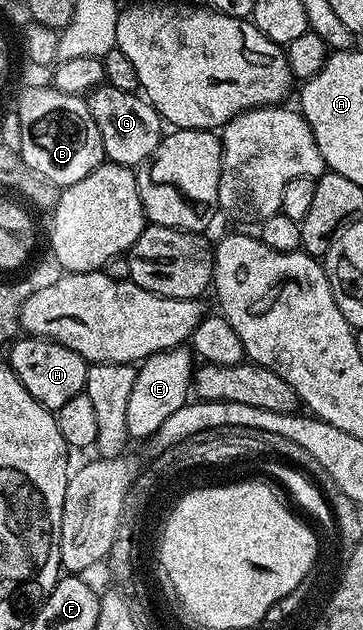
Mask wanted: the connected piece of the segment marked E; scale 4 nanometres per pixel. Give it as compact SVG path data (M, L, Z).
M180 346L158 352L138 365L133 382L133 391L129 393L129 402L125 406L125 426L128 437L146 441L161 426L165 418L187 403L193 388L193 353L190 347Z

